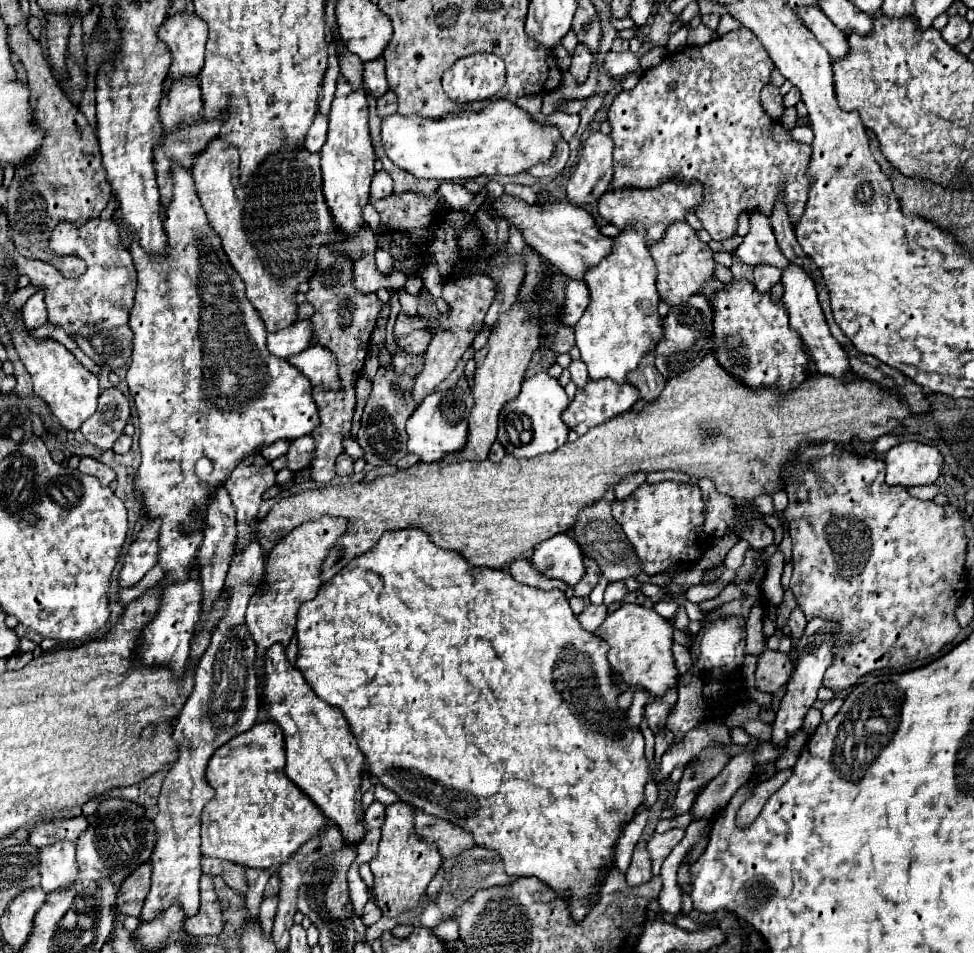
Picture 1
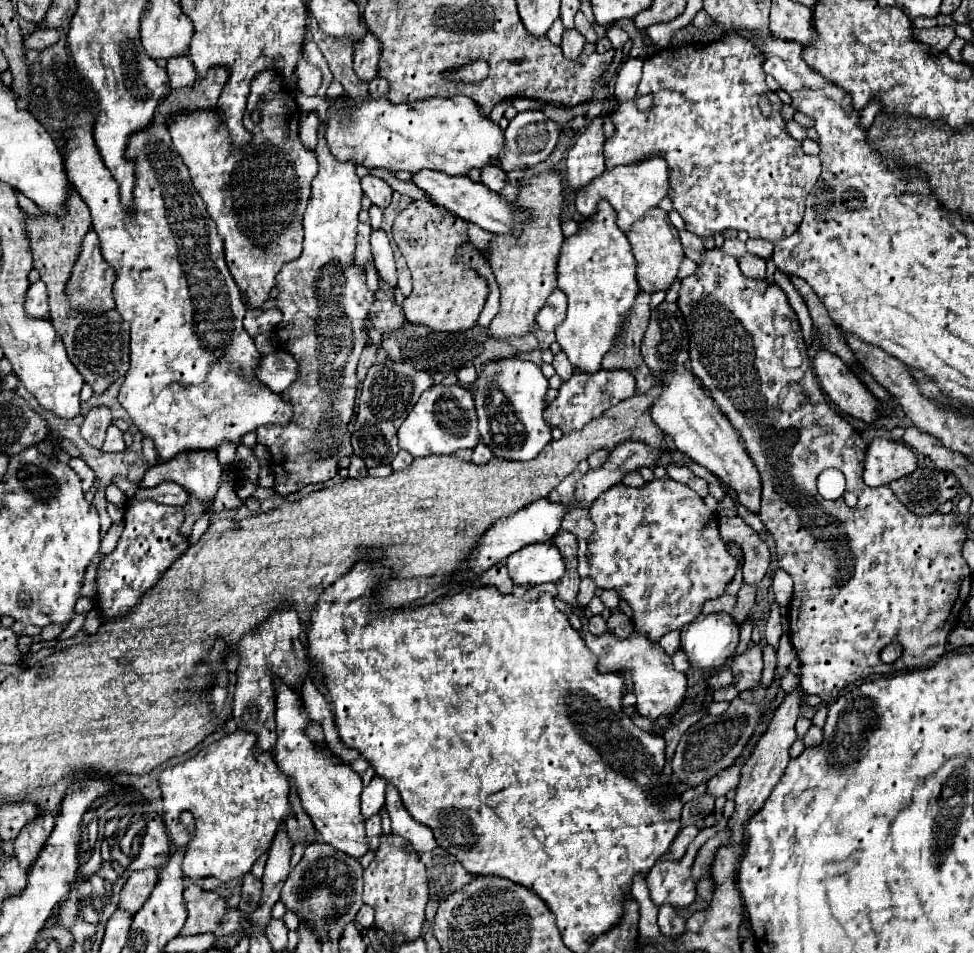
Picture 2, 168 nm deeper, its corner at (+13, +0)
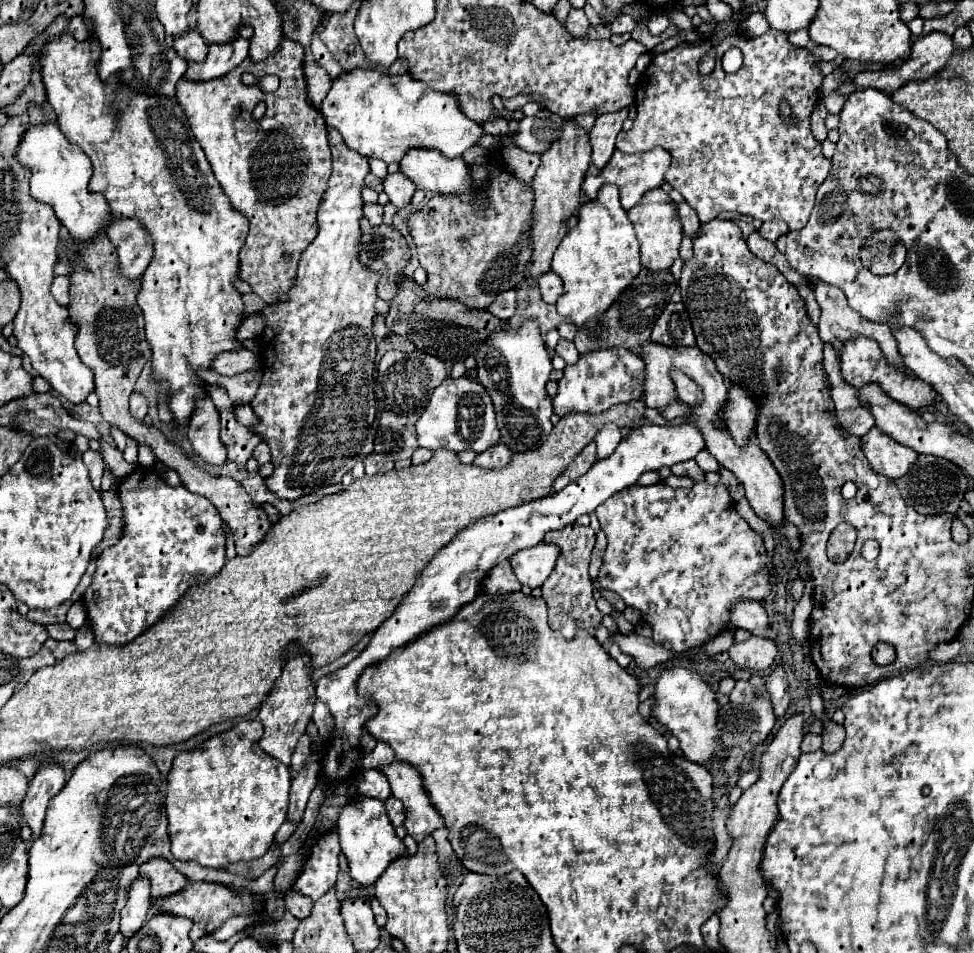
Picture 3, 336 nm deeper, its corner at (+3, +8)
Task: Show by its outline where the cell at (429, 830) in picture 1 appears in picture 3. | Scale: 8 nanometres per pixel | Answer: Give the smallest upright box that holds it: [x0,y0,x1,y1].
[378,760,444,842]

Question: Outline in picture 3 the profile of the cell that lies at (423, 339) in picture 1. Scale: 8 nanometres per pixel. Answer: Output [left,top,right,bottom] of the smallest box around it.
[358,224,410,302]

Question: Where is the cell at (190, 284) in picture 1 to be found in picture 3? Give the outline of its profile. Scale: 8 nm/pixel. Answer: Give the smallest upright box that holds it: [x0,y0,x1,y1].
[38,32,248,424]

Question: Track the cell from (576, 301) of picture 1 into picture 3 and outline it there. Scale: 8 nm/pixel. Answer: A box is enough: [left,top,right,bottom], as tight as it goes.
[538,270,564,304]

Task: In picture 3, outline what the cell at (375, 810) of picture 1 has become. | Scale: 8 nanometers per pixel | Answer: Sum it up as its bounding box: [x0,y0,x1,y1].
[358,770,390,802]

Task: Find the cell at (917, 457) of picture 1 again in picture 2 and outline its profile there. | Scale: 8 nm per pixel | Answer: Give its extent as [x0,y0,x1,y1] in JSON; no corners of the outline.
[864,438,918,486]

